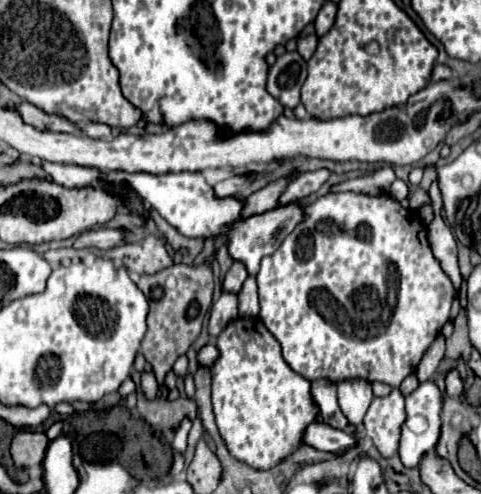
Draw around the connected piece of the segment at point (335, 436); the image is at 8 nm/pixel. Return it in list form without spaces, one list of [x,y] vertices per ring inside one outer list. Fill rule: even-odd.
[[[313,422],[305,430],[305,444],[317,448],[317,450],[329,450],[329,452],[345,452],[357,446],[357,438],[343,432],[335,430],[323,422]]]

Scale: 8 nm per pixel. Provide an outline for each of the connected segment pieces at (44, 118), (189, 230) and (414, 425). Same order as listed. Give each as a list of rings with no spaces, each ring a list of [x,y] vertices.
[[[21,102],[17,106],[9,106],[7,108],[13,108],[21,114],[23,122],[25,124],[31,124],[33,128],[37,130],[47,130],[47,132],[69,132],[69,134],[77,134],[79,128],[75,124],[71,124],[69,120],[65,118],[59,118],[59,116],[53,116],[53,114],[45,114],[43,110],[35,108],[33,104],[29,102]]]
[[[39,162],[45,174],[65,186],[65,188],[85,188],[85,186],[97,186],[97,182],[103,184],[127,184],[143,202],[147,202],[151,208],[155,208],[173,228],[177,228],[183,236],[189,238],[207,238],[207,236],[229,236],[229,254],[235,260],[241,260],[247,266],[247,272],[251,276],[257,274],[259,262],[263,256],[273,254],[279,244],[285,240],[285,236],[303,220],[303,206],[299,204],[287,204],[277,206],[265,214],[251,216],[247,220],[241,220],[239,212],[243,202],[229,196],[223,200],[217,200],[213,196],[213,188],[205,182],[201,172],[179,172],[179,174],[129,174],[129,172],[109,172],[103,174],[97,168],[83,166],[69,166],[69,164],[51,164],[51,162]]]
[[[433,380],[421,382],[415,392],[411,392],[405,398],[405,410],[407,410],[407,422],[401,428],[401,440],[399,440],[399,458],[407,468],[417,468],[421,458],[435,450],[441,434],[441,406],[443,406],[443,396],[441,390]]]

